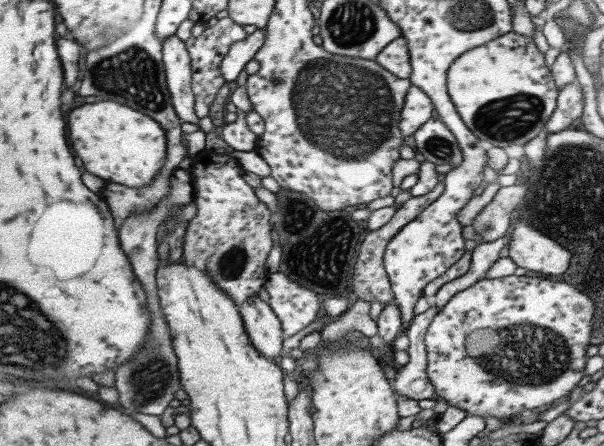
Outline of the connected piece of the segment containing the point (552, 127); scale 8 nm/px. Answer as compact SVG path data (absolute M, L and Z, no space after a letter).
M576 80L566 83L557 91L555 109L545 122L545 132L553 133L564 130L576 118L581 116L583 94Z

